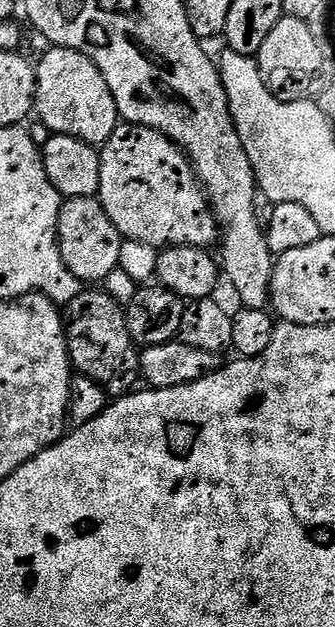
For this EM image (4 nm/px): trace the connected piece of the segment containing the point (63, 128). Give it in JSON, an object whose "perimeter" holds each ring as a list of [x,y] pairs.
{"perimeter":[[[53,46],[36,63],[37,97],[36,117],[41,117],[43,125],[53,134],[71,136],[83,140],[88,146],[98,148],[117,131],[119,115],[117,105],[99,72],[90,58],[62,46]]]}

